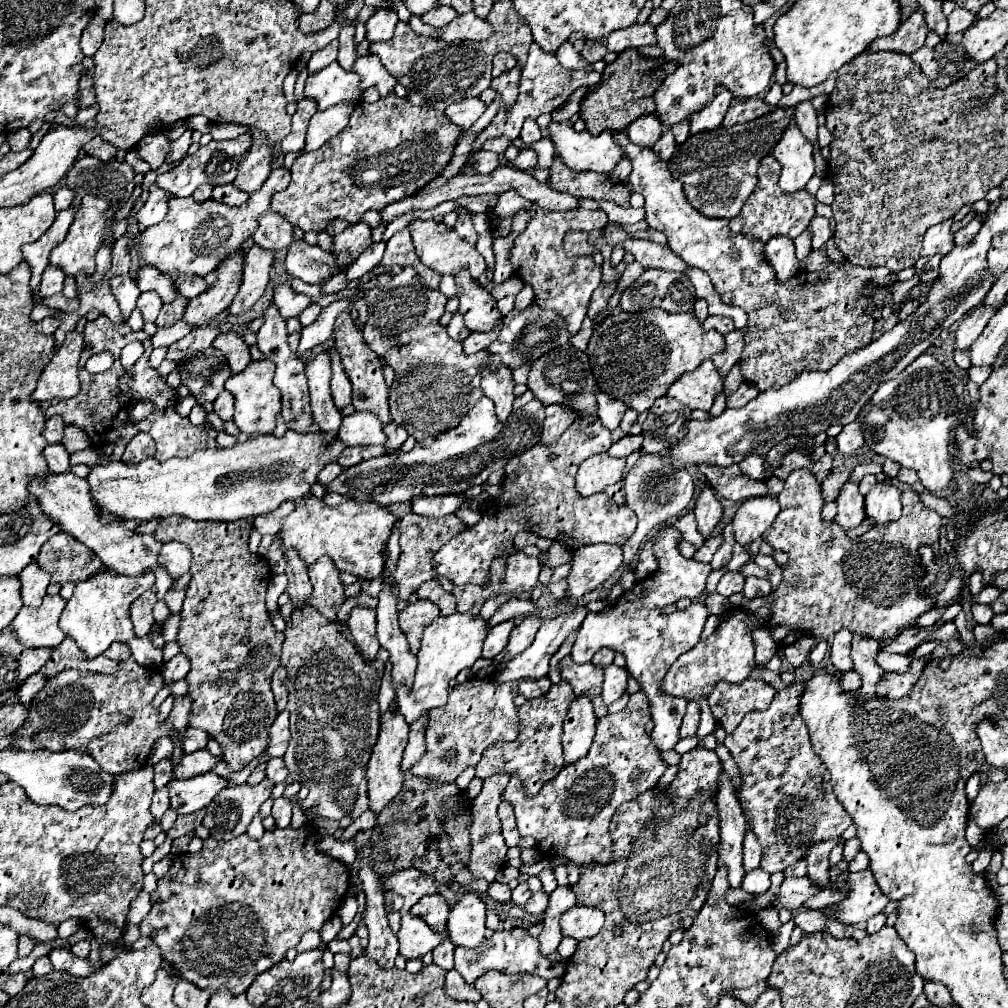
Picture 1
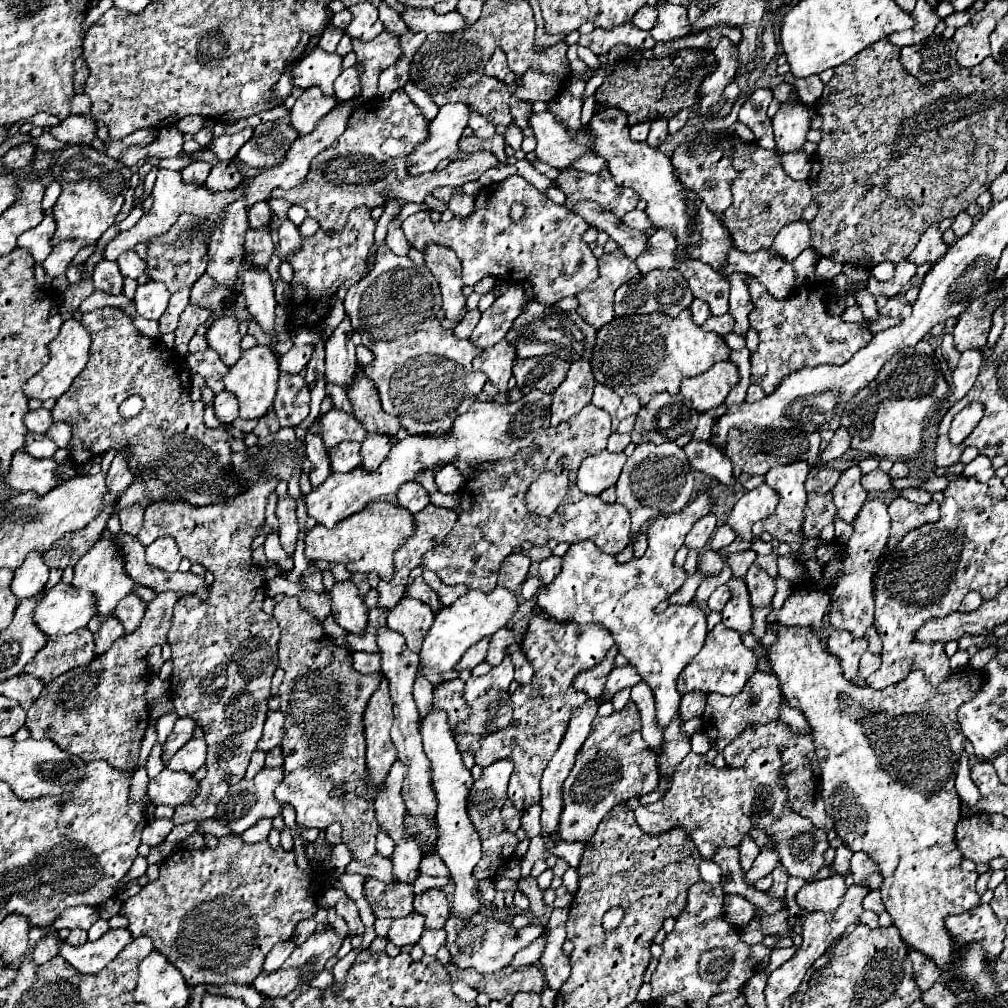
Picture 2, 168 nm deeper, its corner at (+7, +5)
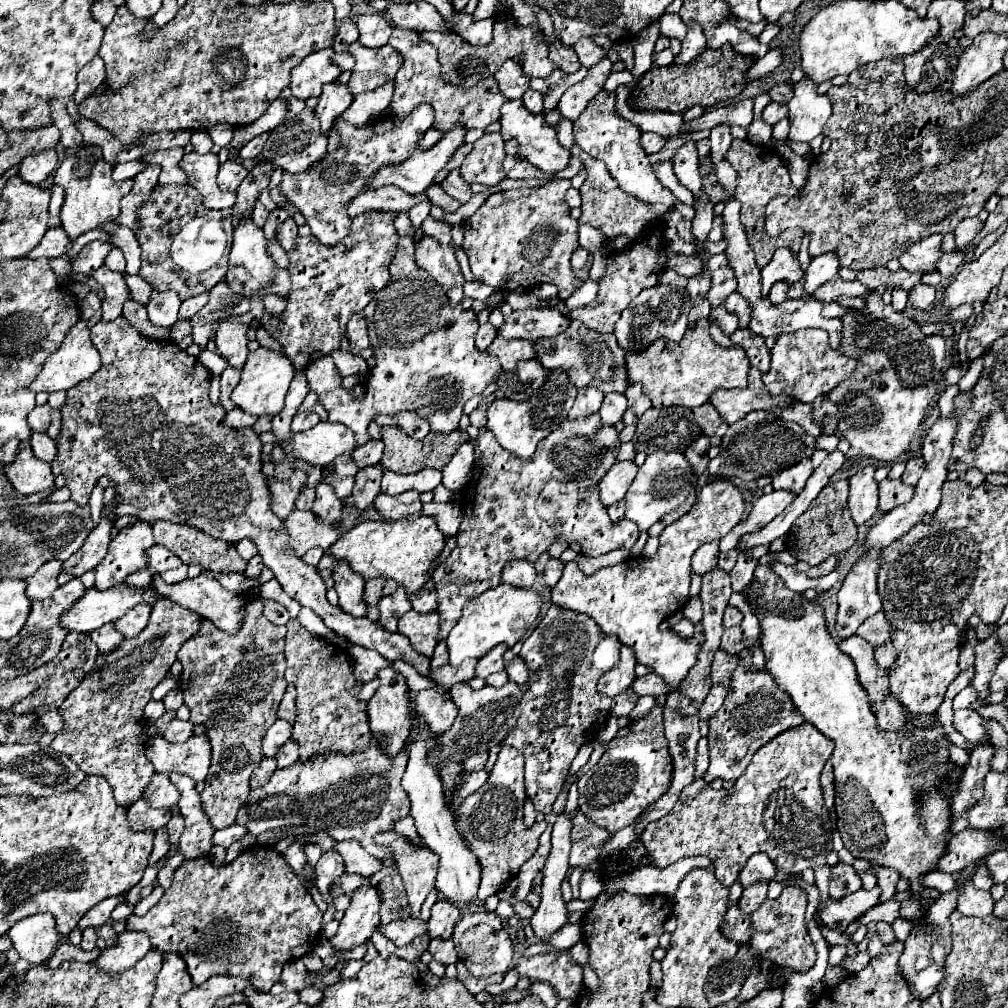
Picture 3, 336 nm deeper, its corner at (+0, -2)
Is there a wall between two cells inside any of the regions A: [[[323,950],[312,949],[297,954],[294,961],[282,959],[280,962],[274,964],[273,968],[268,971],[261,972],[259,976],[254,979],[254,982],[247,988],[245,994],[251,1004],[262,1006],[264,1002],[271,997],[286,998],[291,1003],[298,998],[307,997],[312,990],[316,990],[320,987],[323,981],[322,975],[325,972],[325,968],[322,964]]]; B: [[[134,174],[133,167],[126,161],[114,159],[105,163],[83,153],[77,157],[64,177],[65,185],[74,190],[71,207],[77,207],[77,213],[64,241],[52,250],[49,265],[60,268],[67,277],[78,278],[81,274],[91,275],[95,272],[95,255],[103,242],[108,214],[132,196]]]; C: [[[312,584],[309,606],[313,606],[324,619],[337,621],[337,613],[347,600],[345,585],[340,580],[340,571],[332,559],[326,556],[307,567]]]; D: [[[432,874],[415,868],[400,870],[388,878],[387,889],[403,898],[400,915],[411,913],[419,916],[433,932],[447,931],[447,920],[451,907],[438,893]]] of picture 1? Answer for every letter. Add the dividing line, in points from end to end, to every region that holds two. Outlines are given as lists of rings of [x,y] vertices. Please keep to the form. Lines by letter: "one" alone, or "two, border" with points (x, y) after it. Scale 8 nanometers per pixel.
A: one
B: one
C: one
D: two, border (437, 893), (424, 895), (409, 912)

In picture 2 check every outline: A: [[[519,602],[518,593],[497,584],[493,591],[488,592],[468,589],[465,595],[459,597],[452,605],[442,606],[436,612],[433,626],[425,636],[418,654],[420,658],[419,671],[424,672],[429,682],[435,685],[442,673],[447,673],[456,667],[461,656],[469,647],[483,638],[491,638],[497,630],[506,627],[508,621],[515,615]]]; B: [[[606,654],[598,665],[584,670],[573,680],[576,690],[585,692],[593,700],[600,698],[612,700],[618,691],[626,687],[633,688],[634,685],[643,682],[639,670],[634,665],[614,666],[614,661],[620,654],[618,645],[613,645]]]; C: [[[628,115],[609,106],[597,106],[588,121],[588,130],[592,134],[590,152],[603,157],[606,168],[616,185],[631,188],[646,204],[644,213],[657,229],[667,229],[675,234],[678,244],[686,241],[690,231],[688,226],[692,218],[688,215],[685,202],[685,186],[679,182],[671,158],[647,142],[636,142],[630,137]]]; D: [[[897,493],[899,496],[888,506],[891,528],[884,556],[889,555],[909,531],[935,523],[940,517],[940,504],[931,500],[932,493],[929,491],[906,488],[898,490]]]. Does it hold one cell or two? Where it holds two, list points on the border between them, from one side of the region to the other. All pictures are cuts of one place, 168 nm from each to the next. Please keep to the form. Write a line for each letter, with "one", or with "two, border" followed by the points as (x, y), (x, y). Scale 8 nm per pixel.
A: one
B: two, border (614, 666), (605, 680), (604, 688), (601, 691), (602, 697)
C: one
D: two, border (899, 496), (902, 495), (908, 500), (919, 504), (931, 501)

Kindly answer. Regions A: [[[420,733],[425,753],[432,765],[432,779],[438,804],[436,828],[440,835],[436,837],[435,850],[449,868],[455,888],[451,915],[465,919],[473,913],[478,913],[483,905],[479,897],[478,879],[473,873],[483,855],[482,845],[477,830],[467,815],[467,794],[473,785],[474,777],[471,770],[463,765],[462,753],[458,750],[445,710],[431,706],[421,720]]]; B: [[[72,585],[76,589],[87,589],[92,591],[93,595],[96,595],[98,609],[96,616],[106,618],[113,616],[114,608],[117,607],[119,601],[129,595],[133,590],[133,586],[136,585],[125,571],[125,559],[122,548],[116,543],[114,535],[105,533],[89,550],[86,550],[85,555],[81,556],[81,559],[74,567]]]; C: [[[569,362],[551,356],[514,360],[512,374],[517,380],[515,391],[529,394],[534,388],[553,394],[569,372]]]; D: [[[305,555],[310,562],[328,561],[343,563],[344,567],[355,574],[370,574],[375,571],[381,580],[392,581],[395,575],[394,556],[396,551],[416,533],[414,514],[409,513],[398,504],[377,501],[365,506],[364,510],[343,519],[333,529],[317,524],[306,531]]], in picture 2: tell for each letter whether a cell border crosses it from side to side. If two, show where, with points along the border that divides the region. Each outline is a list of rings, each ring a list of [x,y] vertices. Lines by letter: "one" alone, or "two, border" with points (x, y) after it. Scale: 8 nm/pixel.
A: one
B: one
C: one
D: one

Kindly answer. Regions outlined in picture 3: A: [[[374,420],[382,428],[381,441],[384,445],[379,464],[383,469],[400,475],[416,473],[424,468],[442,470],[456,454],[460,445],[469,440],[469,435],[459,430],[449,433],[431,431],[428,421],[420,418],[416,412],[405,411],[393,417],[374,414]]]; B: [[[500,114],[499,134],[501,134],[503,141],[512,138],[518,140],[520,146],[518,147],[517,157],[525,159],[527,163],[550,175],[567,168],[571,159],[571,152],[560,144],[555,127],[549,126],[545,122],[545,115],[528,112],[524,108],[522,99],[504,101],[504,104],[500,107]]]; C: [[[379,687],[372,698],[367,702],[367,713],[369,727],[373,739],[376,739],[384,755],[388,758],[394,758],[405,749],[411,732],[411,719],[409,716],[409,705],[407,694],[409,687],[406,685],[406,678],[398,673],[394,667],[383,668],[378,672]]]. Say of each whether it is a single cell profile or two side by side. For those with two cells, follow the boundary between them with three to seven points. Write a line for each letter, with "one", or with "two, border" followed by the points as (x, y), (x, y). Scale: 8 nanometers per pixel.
A: two, border (381, 426), (395, 424), (415, 439), (421, 439), (430, 430)
B: one
C: one

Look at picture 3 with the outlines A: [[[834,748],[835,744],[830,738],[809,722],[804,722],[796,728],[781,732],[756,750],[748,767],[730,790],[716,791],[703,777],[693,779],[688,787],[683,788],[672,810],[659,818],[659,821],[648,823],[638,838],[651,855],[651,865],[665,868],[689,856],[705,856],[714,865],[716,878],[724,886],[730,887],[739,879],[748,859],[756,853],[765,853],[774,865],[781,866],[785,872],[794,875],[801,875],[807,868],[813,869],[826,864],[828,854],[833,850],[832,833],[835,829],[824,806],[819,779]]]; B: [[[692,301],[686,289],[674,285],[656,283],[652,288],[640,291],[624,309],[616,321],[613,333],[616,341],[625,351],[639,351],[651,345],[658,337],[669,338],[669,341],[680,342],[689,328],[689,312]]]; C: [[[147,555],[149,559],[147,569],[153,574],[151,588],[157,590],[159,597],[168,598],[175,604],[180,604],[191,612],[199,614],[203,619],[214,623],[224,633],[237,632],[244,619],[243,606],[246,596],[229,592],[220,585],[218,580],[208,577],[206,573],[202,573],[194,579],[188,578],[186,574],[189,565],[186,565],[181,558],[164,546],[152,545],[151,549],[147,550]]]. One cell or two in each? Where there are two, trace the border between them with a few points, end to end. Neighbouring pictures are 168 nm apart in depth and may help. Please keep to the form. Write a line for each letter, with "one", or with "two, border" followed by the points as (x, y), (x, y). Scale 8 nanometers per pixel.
A: one
B: one
C: two, border (153, 575), (159, 575), (168, 583), (175, 583), (186, 577)

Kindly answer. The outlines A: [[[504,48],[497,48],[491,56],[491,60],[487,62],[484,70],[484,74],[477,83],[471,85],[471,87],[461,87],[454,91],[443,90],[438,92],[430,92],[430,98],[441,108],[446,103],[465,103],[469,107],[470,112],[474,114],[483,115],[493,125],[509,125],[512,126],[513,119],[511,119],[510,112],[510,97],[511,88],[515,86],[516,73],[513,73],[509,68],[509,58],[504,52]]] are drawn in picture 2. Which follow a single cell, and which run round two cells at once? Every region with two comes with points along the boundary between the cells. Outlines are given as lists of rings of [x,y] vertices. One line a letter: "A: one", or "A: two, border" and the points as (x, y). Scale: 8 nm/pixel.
A: two, border (483, 74), (498, 78), (511, 87)

